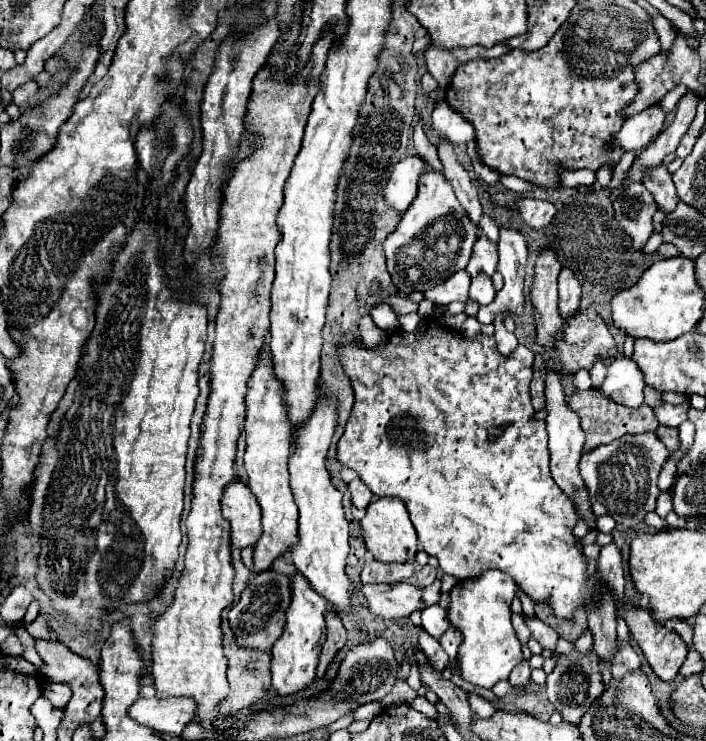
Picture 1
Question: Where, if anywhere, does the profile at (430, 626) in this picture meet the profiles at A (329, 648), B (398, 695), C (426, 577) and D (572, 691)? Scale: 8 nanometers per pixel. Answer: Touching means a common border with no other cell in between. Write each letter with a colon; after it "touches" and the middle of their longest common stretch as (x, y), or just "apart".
A: apart
B: apart
C: apart
D: apart

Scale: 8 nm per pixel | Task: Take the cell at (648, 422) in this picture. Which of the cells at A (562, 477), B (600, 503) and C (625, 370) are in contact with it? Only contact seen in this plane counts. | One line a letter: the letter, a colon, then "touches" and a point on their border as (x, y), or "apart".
A: touches (579, 425)
B: touches (617, 438)
C: touches (616, 401)

